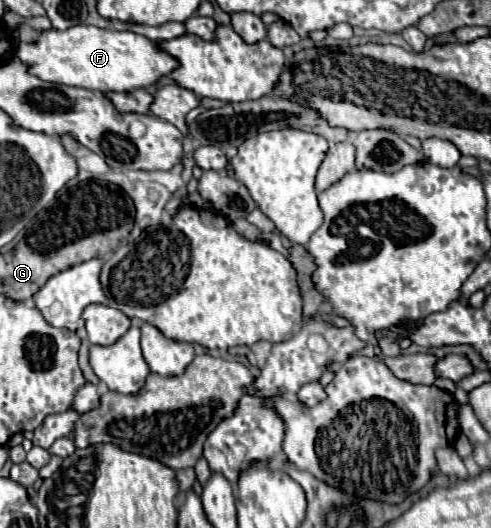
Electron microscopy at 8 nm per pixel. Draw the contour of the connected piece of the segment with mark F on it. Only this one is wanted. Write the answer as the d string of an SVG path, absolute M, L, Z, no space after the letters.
M76 25L66 31L42 31L36 43L20 43L18 57L28 67L28 73L40 77L42 81L94 89L102 93L108 89L130 91L154 85L162 75L168 75L178 67L176 59L160 51L154 41L132 31L100 29L94 25Z

